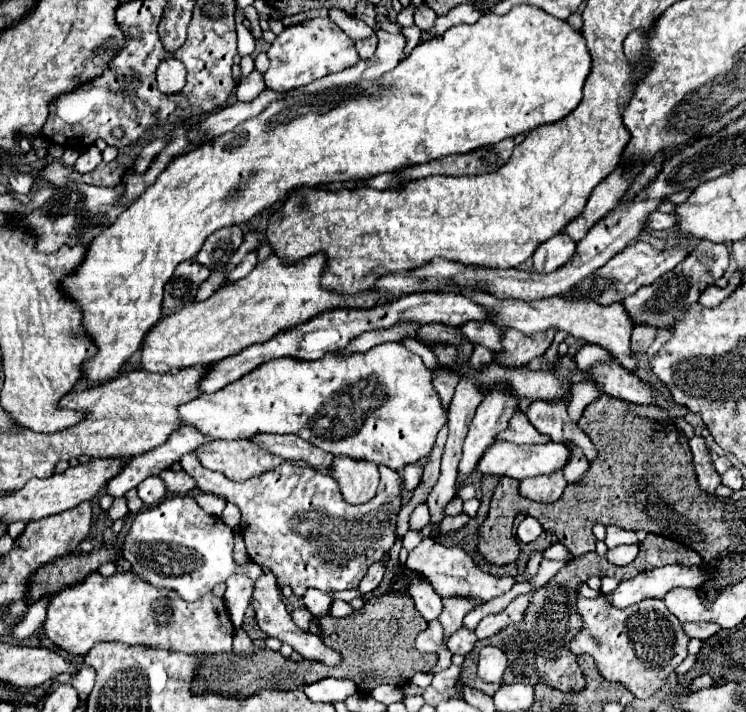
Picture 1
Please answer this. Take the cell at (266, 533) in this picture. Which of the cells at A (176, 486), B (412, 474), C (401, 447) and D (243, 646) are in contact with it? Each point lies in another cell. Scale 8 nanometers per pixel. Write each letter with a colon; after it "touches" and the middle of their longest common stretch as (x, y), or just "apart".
A: touches (191, 477)
B: touches (401, 484)
C: touches (389, 467)
D: apart

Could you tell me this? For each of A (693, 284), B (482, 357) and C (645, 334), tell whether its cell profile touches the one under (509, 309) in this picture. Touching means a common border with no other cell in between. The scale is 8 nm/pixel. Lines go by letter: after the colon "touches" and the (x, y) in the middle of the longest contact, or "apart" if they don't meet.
A: touches (628, 314)
B: apart
C: touches (630, 341)

